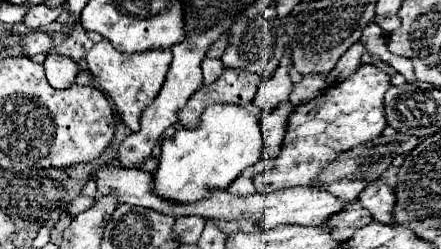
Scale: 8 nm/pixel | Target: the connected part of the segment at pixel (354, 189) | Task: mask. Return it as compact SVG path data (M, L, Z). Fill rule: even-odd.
M338 180L338 182L326 182L326 184L320 184L320 188L322 190L328 190L328 192L332 192L332 194L338 194L340 198L344 198L344 200L356 200L358 198L358 194L366 188L366 184L368 182L364 182L364 180Z

